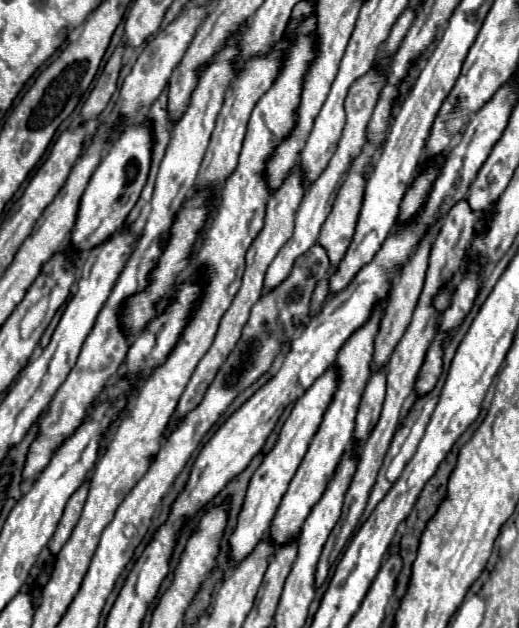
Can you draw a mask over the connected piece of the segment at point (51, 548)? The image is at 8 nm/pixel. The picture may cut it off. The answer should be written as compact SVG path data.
M85 482L85 486L81 486L81 490L77 490L77 494L73 494L73 498L69 498L65 510L63 510L63 516L61 516L61 522L47 546L47 552L49 554L59 554L59 550L65 546L65 542L69 540L79 516L81 516L81 510L85 506L85 500L87 500L87 494L89 494L89 482Z

